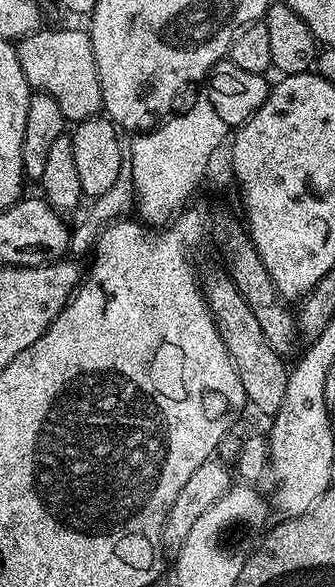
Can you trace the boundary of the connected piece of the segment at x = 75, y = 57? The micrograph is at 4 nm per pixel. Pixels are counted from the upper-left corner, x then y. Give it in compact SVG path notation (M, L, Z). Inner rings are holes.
M42 28L35 31L34 34L20 39L16 43L16 47L17 59L23 68L23 76L29 81L30 87L34 91L55 96L55 100L61 103L66 123L76 124L88 118L98 117L102 113L99 72L95 64L95 52L89 39L88 29L48 30L48 28Z

